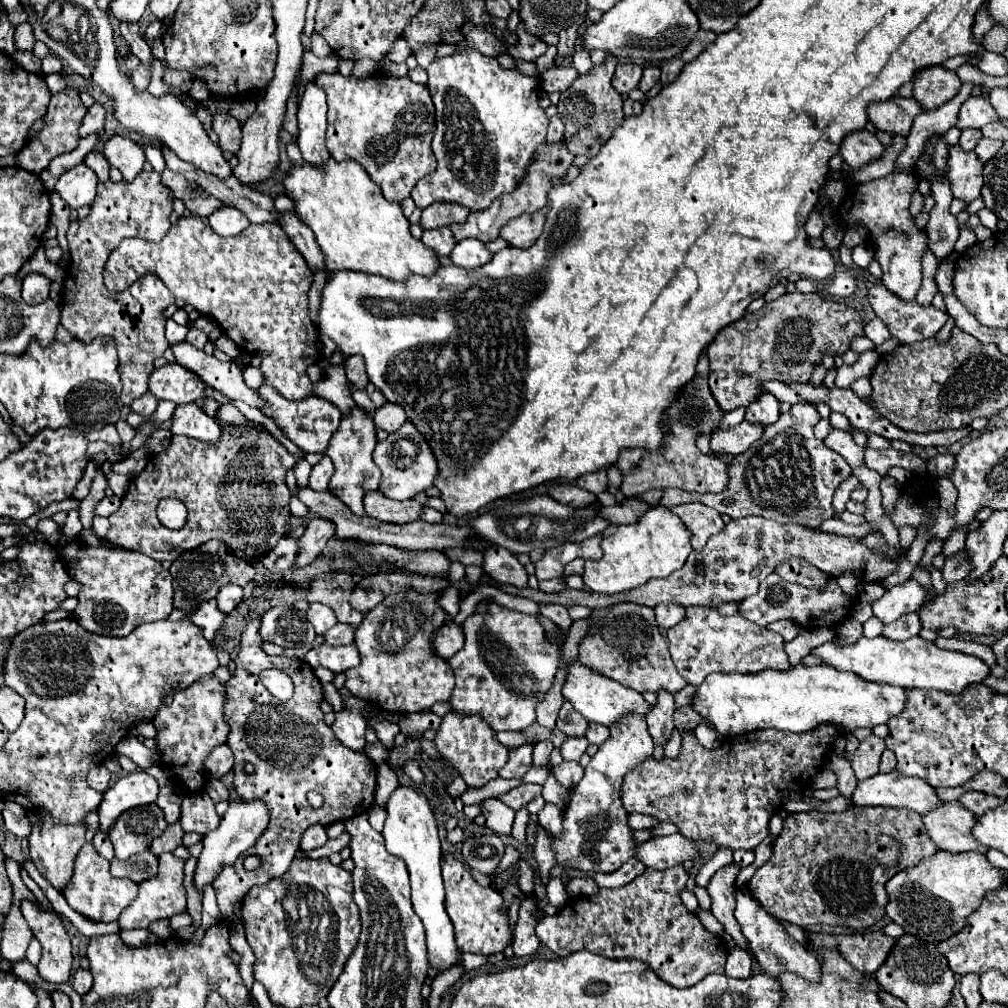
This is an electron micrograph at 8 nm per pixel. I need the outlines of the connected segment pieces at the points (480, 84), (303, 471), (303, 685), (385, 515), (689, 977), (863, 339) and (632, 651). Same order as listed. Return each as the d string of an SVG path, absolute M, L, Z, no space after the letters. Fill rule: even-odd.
M461 50L453 56L437 58L429 68L427 88L435 104L437 130L433 136L433 154L437 158L437 170L419 180L411 192L411 198L419 208L427 208L433 202L459 202L471 210L483 210L497 196L515 190L519 178L523 178L525 166L533 160L537 146L547 136L549 118L537 104L539 80L537 76L521 74L515 68L503 68L493 56L485 56L479 50Z
M301 458L301 460L297 460L297 464L295 464L293 470L295 470L295 476L297 476L297 486L307 486L309 472L311 472L309 462L305 458Z
M255 616L249 620L249 624L243 630L243 638L241 638L241 648L239 654L235 658L235 676L225 684L227 690L227 700L225 700L225 722L229 724L229 736L227 736L227 746L233 750L235 754L235 764L233 764L233 786L235 792L239 794L239 798L243 802L255 802L261 800L265 804L265 808L269 810L269 826L263 832L263 836L255 842L255 846L251 846L251 854L263 856L263 868L259 868L259 872L247 872L243 868L243 858L239 856L235 860L235 864L223 868L223 872L217 876L217 880L213 882L215 894L217 894L217 904L221 910L223 920L231 922L235 918L235 906L247 896L247 892L257 886L257 884L265 884L269 880L269 876L283 876L283 872L289 868L291 860L295 858L295 852L299 850L299 840L303 836L303 832L313 826L313 824L321 824L321 826L329 826L333 822L339 820L349 820L351 816L363 814L367 812L367 806L373 804L373 796L375 796L375 786L377 786L377 766L373 764L371 758L367 758L365 754L359 752L351 752L351 748L343 748L343 744L339 744L339 740L335 738L335 734L331 732L331 728L325 724L323 720L323 712L321 712L321 700L323 700L323 688L319 678L313 674L313 668L299 658L289 658L289 656L269 656L265 654L265 650L261 648L263 640L259 636L259 622L261 616ZM267 668L279 668L283 670L287 676L291 676L293 684L295 684L295 692L287 702L279 702L277 698L273 698L265 686L259 680L259 674ZM245 760L249 760L253 764L253 774L247 774L243 764ZM315 790L325 798L325 804L321 808L311 808L307 802L307 792Z
M379 490L367 492L363 504L365 504L365 512L371 518L377 518L383 522L395 522L395 524L419 520L419 514L423 510L423 504L415 498L405 500L405 502L397 502L397 500L383 496Z
M673 866L667 870L651 870L647 868L643 874L639 874L633 882L621 886L621 888L601 888L595 896L575 896L569 898L559 914L543 916L535 930L539 940L551 948L561 958L587 950L593 954L601 954L605 958L635 958L651 966L663 980L677 988L695 986L699 980L703 980L707 974L723 974L725 962L727 962L727 946L723 938L711 934L705 930L705 926L699 922L699 918L685 908L685 904L679 898L679 892L687 884L687 870L683 866Z
M855 336L853 342L851 342L851 350L857 352L857 354L861 354L861 352L865 352L865 350L873 350L873 348L875 348L875 346L873 346L873 342L871 342L867 336Z
M621 602L609 608L593 610L591 620L593 622L587 636L579 642L577 656L585 666L637 692L657 692L659 688L679 692L685 688L685 680L679 676L667 644L657 628L653 608L635 602Z

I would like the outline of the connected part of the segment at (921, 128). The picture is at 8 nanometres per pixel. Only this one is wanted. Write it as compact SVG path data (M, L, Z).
M965 82L957 96L951 98L949 102L945 102L941 108L935 108L931 112L923 112L919 114L915 120L913 120L913 126L911 126L911 132L907 136L907 148L905 152L901 152L901 156L895 160L895 168L901 170L903 166L907 168L913 168L915 160L919 158L921 150L925 148L927 140L931 140L933 136L941 136L945 134L949 128L955 126L955 120L957 120L957 112L961 108L961 104L971 96L971 90L975 88L977 84L973 82Z

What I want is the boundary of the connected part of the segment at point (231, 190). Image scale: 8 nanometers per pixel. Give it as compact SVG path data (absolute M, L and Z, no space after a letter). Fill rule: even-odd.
M163 148L163 154L165 154L165 162L167 162L169 170L179 172L181 176L185 176L191 182L197 182L211 196L215 196L217 200L225 202L227 206L239 208L249 218L251 224L277 222L279 212L277 212L271 196L239 184L239 180L233 174L229 178L225 178L225 180L217 178L215 174L207 174L201 168L179 160L179 156L175 156L175 152L171 152L169 148Z

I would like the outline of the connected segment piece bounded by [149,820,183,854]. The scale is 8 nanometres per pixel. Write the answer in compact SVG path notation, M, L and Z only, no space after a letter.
M177 820L175 824L171 824L157 840L153 840L151 844L151 852L173 852L177 846L181 846L181 838L183 838L183 828L181 828L181 820Z

